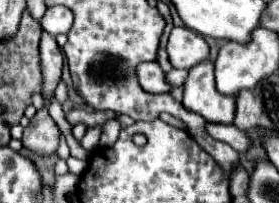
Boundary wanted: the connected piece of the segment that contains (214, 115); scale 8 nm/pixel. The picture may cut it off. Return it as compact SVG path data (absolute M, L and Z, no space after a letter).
M211 60L193 66L183 88L183 106L187 110L201 114L207 122L213 124L233 124L235 98L217 94Z

